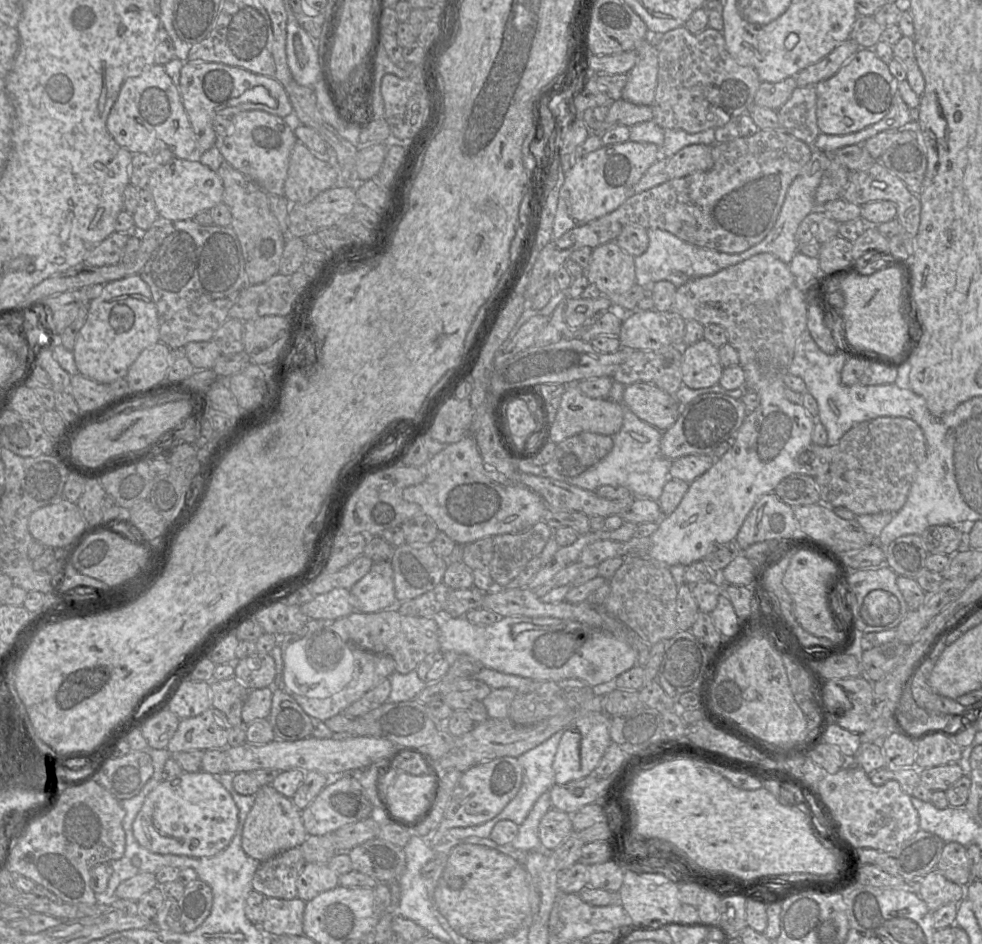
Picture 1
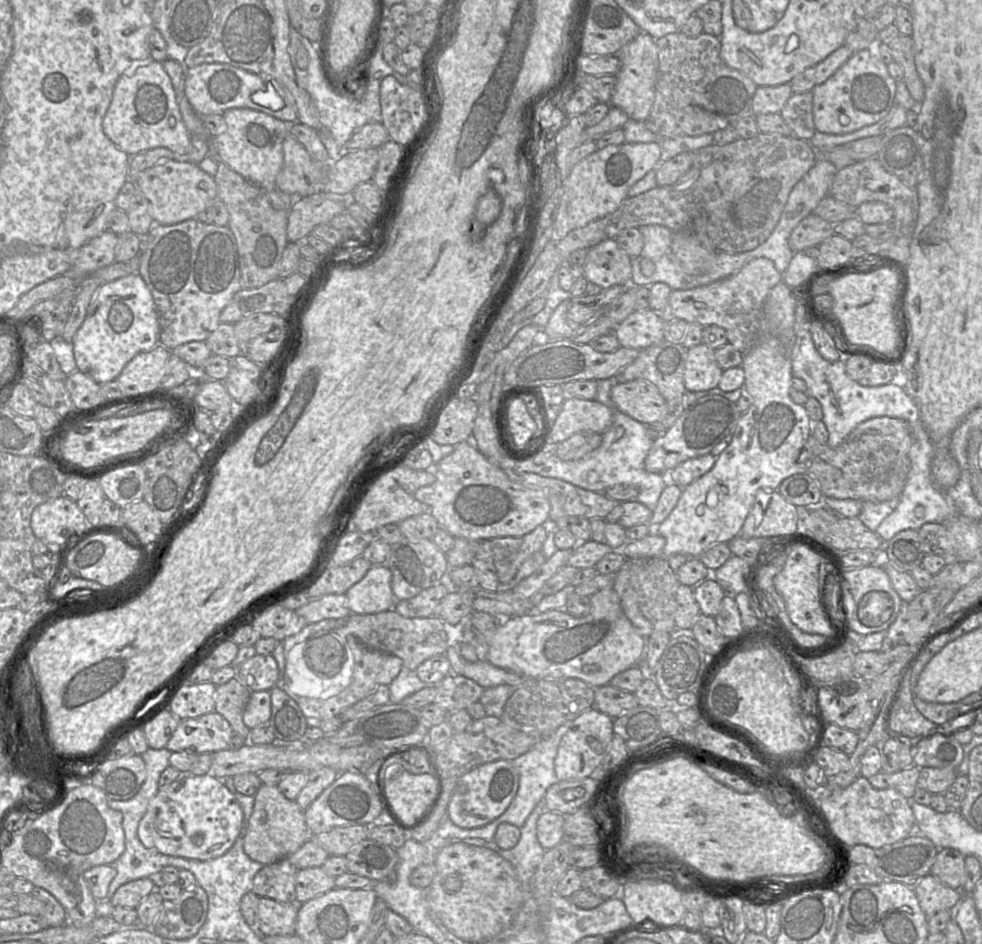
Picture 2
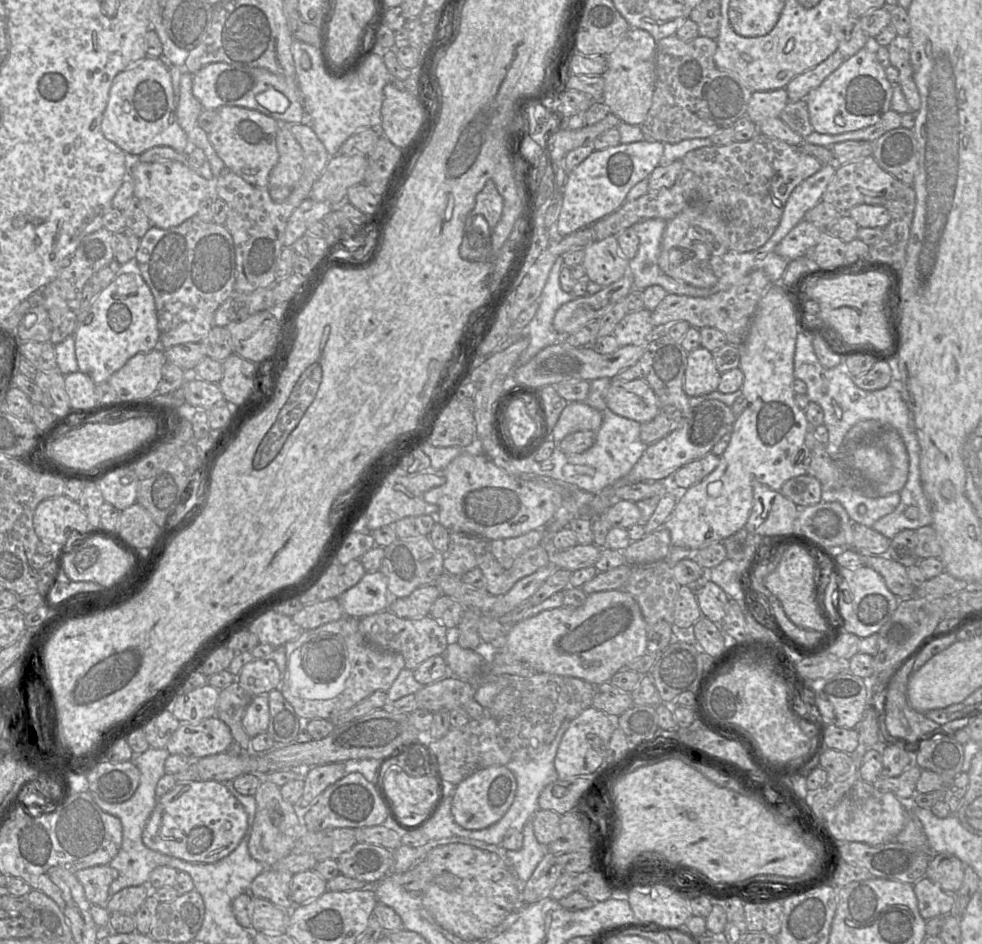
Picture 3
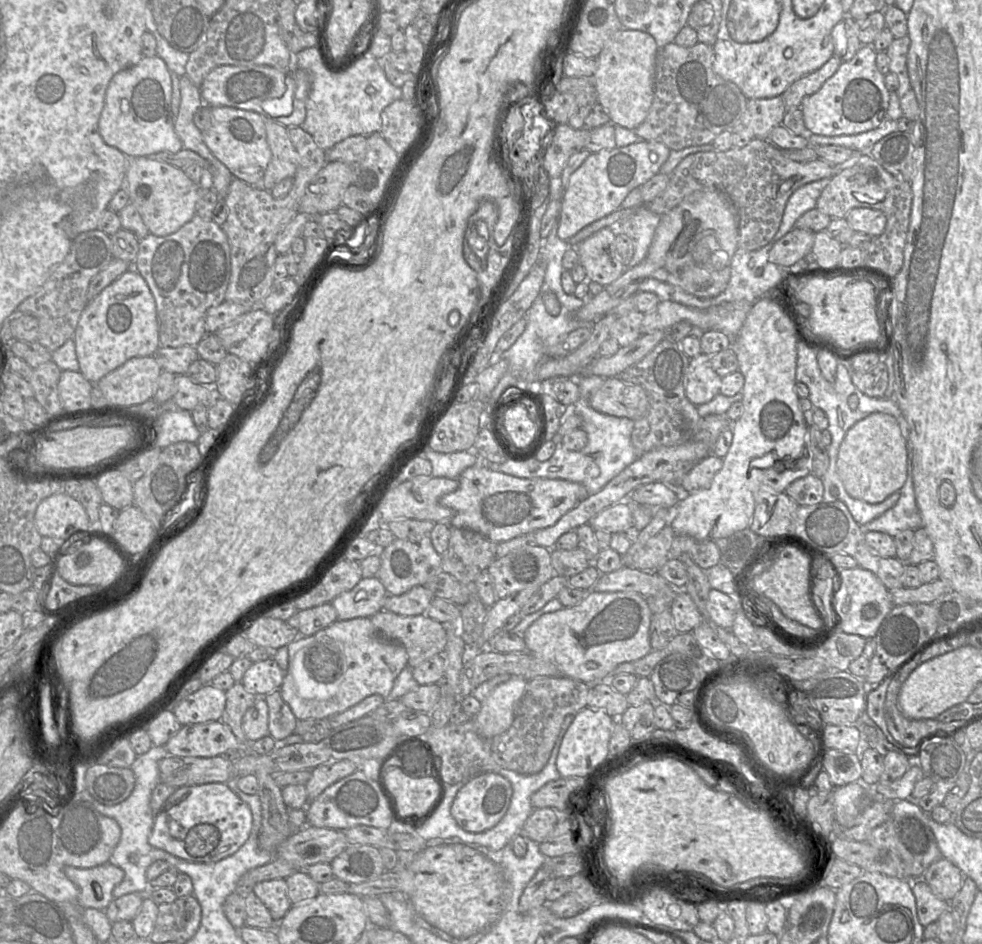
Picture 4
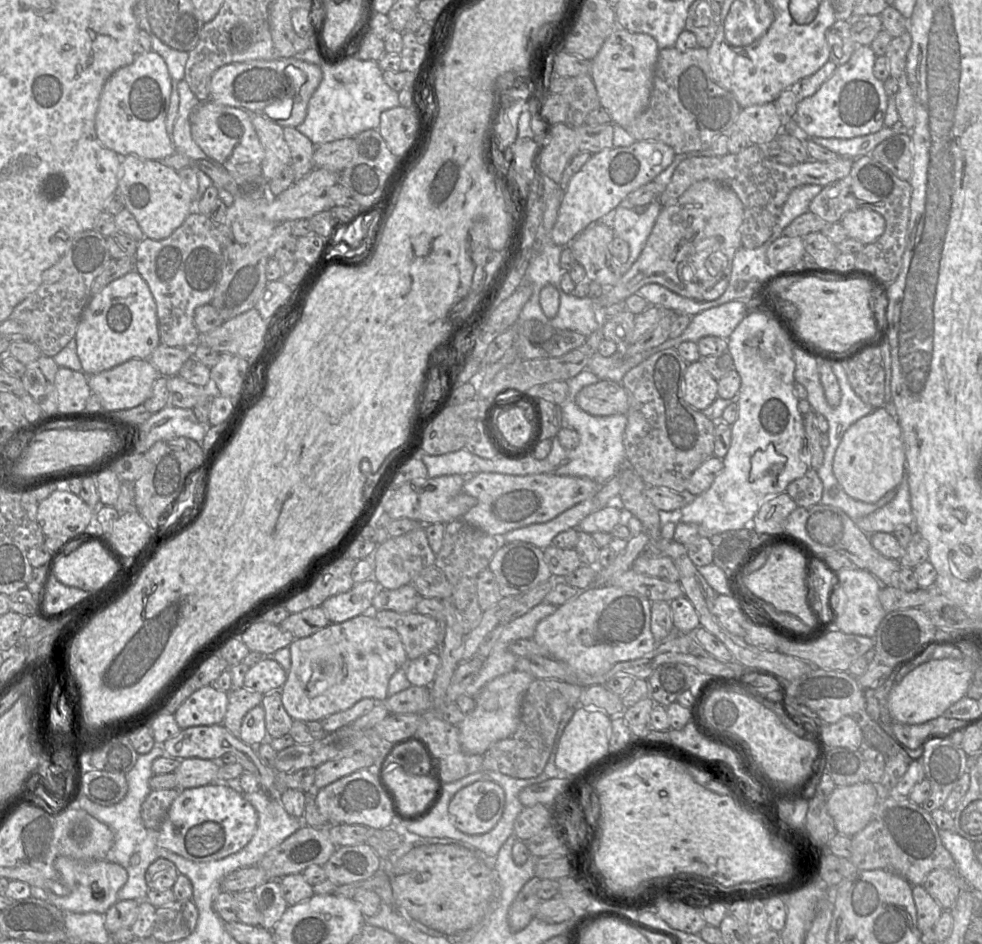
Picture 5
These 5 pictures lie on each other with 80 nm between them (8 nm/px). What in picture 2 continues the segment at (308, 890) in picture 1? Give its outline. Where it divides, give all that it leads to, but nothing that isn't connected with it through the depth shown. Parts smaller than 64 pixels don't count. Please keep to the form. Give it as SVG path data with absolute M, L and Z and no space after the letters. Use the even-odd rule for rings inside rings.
M322 867L298 870L295 879L296 903L299 905L335 888L335 878Z

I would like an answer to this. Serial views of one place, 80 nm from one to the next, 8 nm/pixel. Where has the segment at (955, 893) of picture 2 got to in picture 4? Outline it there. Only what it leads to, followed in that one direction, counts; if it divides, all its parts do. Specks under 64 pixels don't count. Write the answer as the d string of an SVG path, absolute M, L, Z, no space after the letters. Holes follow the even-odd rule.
M922 879L912 881L912 891L916 899L918 919L923 927L937 921L940 915L949 909L949 901L934 894Z

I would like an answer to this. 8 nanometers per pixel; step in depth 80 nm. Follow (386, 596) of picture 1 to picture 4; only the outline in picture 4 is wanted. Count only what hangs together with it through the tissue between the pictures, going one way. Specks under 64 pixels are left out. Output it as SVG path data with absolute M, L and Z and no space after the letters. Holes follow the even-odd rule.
M377 576L362 578L347 592L333 599L331 604L337 612L338 620L373 616L383 609L387 591Z

